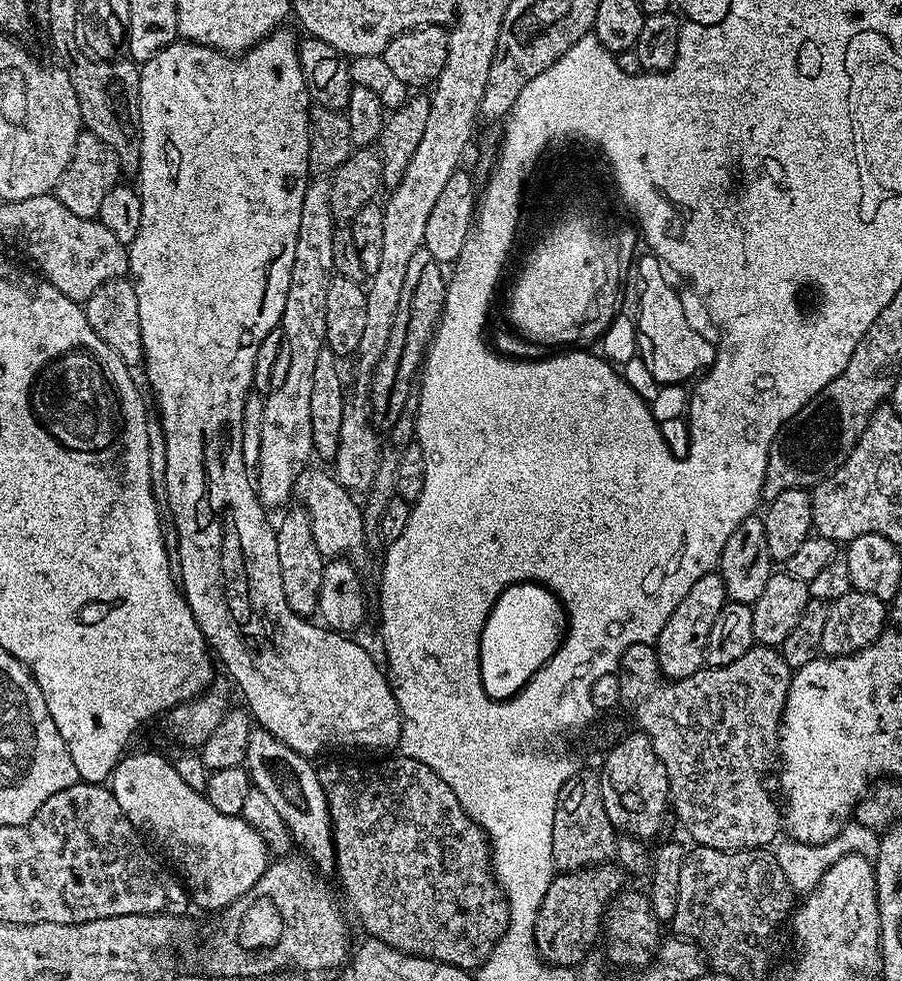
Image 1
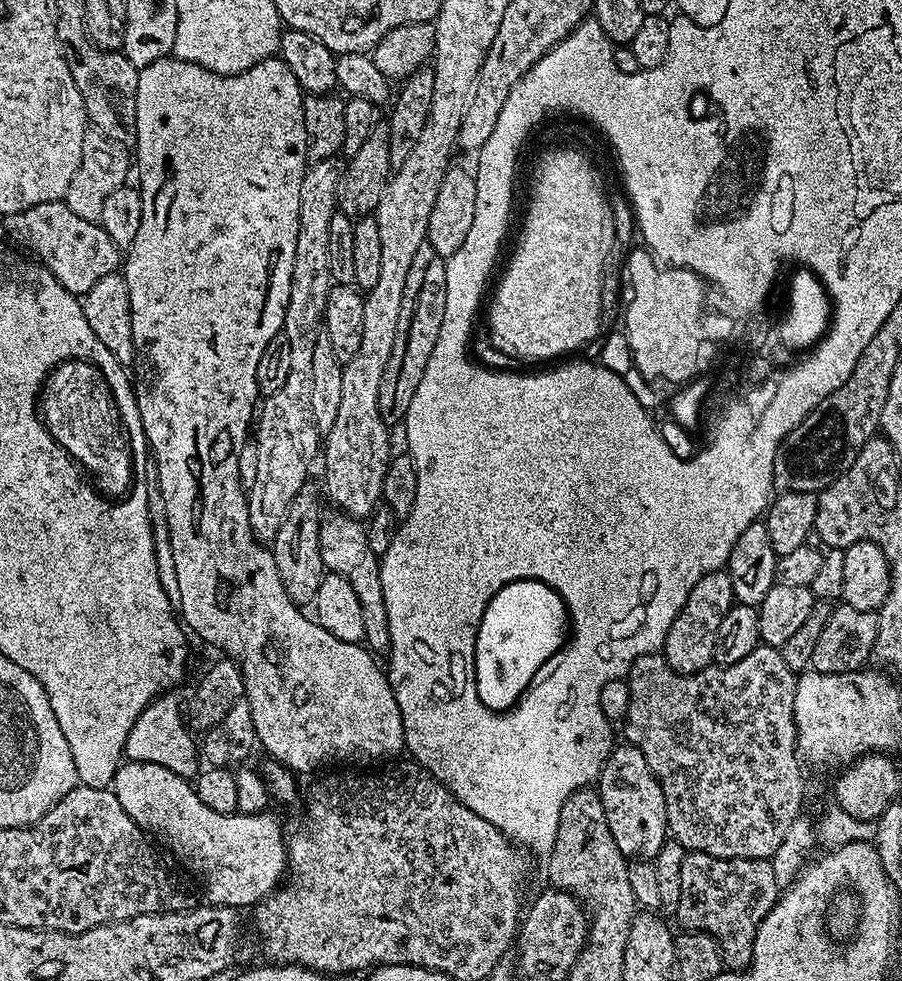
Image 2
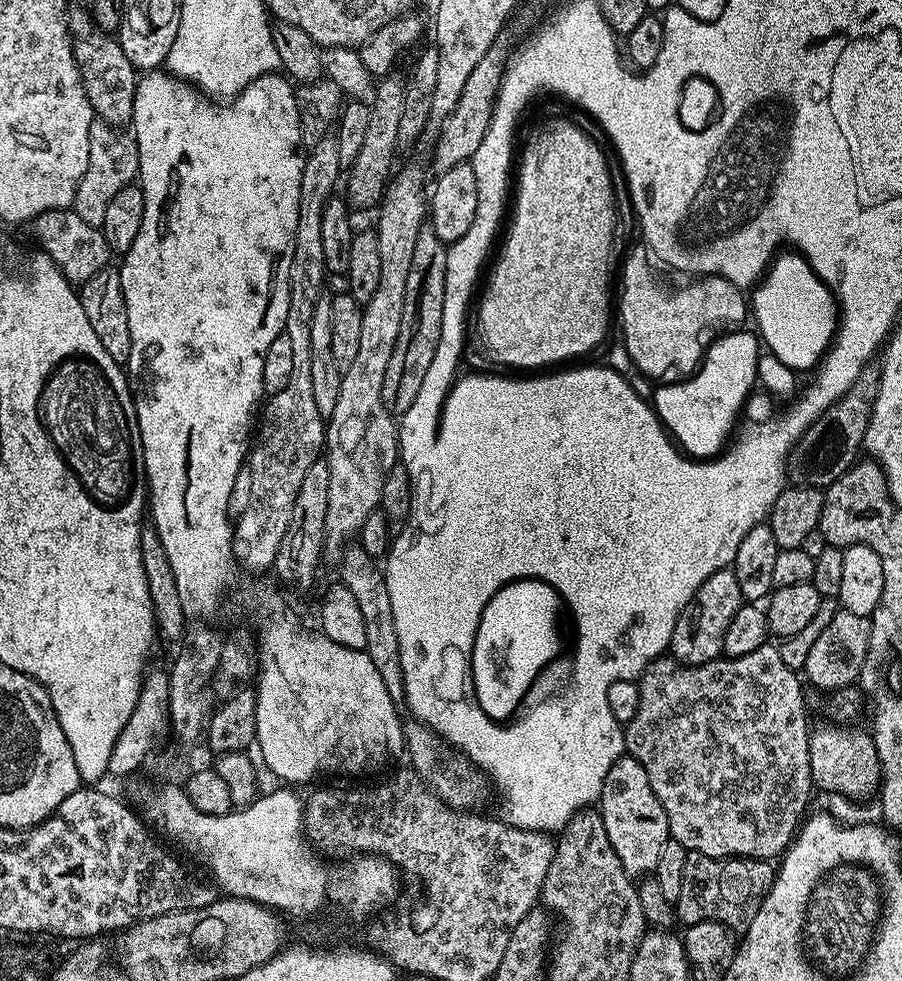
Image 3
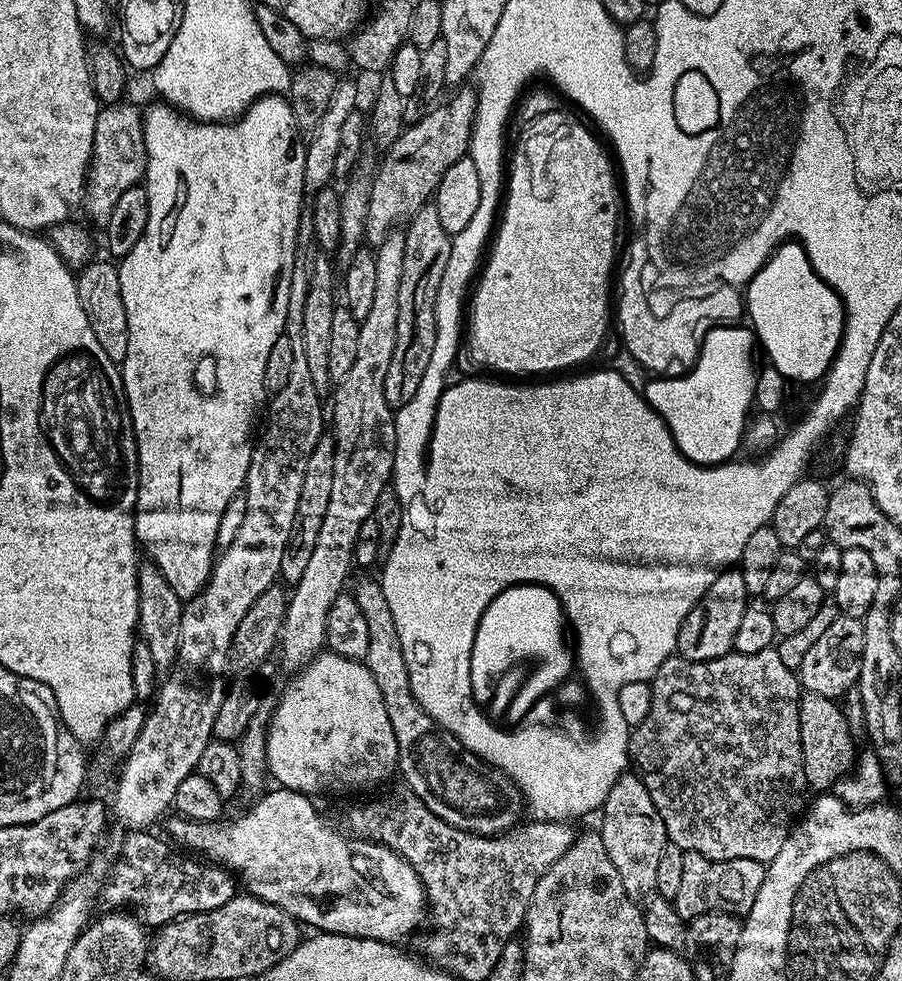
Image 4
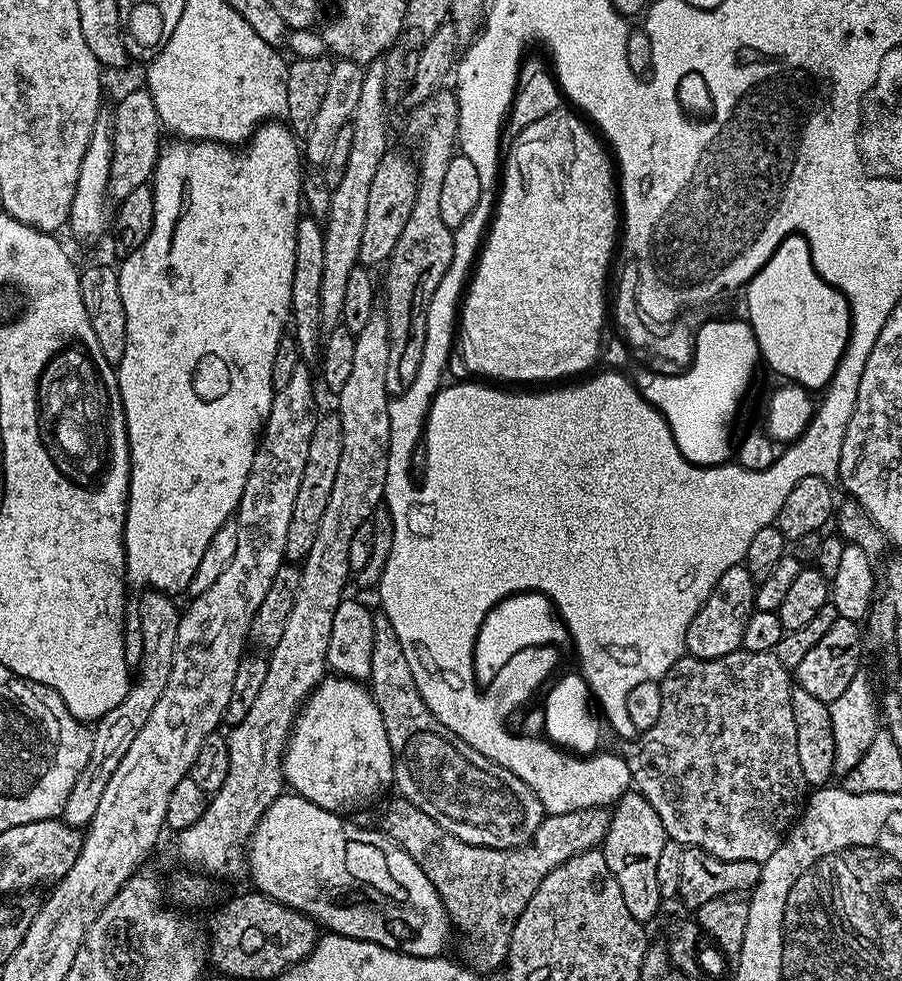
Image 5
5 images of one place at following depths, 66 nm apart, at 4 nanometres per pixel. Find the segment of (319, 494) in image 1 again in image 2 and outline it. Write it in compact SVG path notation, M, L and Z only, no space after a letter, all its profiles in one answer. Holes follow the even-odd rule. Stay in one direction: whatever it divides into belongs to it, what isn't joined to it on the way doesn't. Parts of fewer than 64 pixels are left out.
M347 514L325 515L320 521L320 553L325 569L342 574L358 594L362 605L363 643L373 653L387 653L390 649L390 618L386 618L386 597L382 595L380 560L370 550L368 529L357 517Z

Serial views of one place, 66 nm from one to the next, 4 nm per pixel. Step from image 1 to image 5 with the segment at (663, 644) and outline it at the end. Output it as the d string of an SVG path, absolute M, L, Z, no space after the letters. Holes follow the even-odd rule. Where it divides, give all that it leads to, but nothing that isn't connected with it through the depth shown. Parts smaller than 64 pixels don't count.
M735 564L714 586L712 596L694 614L690 630L686 630L687 655L700 660L717 660L737 651L744 643L746 622L751 618L756 603L756 584L744 564Z

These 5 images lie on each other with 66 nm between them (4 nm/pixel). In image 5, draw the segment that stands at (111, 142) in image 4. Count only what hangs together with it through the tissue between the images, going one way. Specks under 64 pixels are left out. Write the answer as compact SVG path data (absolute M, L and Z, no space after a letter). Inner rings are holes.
M147 90L128 92L116 104L116 113L110 116L112 121L112 177L108 183L108 194L113 201L119 202L126 194L138 190L138 186L148 184L152 173L156 171L156 157L160 155L162 125L160 115L154 106L152 96Z

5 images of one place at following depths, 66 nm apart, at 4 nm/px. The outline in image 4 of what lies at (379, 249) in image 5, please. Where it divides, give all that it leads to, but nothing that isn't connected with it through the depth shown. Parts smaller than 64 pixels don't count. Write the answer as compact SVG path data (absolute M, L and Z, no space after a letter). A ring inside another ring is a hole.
M468 86L457 92L460 93L449 104L433 107L416 124L405 127L389 148L383 149L380 169L371 177L370 206L364 223L367 245L379 247L397 226L403 225L423 204L429 203L442 174L468 155L476 121L476 94Z

